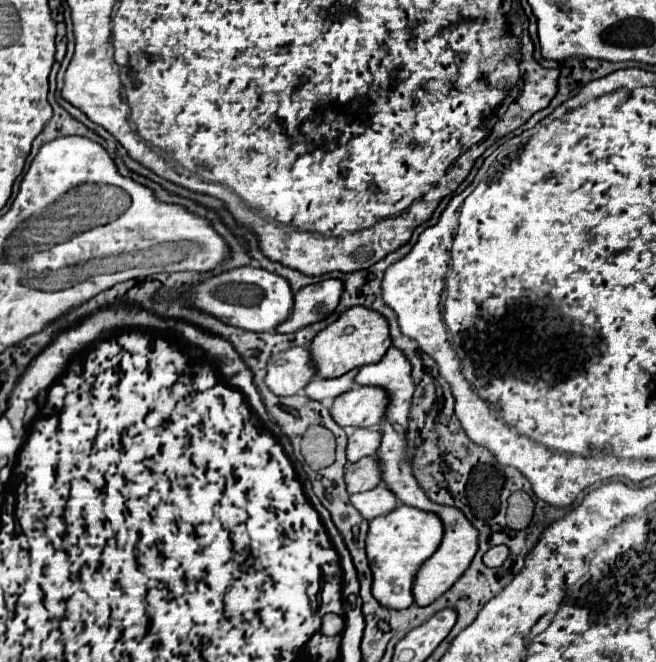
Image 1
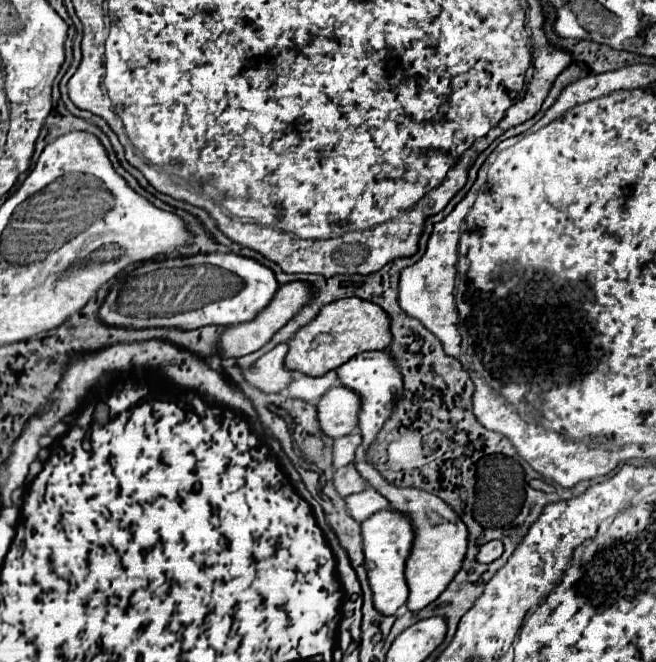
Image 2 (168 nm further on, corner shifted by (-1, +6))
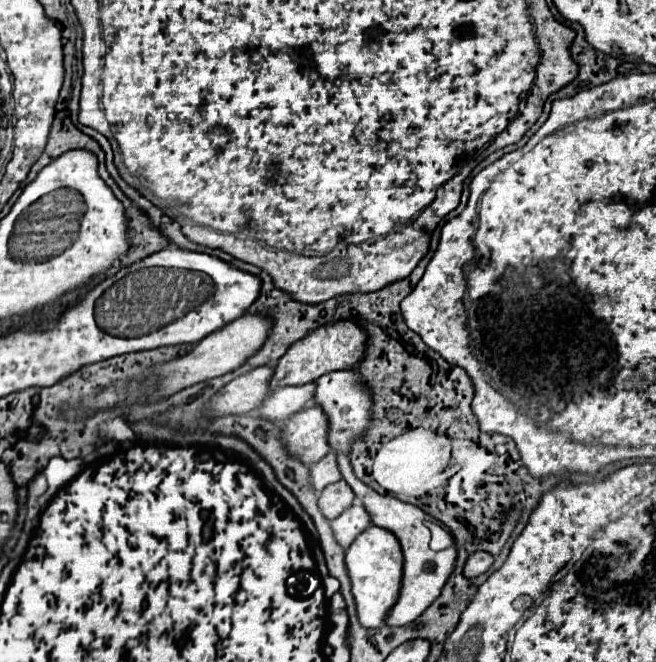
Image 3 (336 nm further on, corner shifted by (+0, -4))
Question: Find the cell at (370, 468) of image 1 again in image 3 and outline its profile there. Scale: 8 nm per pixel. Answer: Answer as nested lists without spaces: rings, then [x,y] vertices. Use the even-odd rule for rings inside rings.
[[[344,480],[328,484],[322,492],[320,492],[320,510],[328,520],[338,518],[346,508],[352,506],[354,494],[352,490],[348,490],[348,484]]]

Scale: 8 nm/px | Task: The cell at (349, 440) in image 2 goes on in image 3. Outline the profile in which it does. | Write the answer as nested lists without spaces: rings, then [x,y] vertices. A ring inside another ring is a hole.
[[[330,450],[320,462],[316,462],[316,466],[310,468],[310,474],[312,474],[312,486],[316,490],[322,490],[328,484],[340,480],[340,470],[336,470],[336,452]]]

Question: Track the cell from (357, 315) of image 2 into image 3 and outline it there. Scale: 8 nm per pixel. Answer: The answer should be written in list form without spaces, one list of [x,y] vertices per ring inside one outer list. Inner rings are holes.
[[[352,320],[330,322],[322,324],[312,334],[306,334],[302,340],[294,342],[288,352],[278,360],[274,376],[272,376],[272,390],[282,386],[304,386],[316,382],[320,374],[334,372],[334,370],[352,370],[360,358],[364,358],[364,350],[368,344],[368,332]]]

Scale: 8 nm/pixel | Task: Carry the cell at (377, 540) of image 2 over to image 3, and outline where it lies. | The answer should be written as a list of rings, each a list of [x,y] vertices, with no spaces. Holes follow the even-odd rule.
[[[368,526],[346,550],[346,566],[352,580],[352,594],[358,606],[360,624],[366,628],[384,626],[384,618],[392,610],[392,604],[398,602],[402,588],[402,548],[398,538],[380,526]]]

